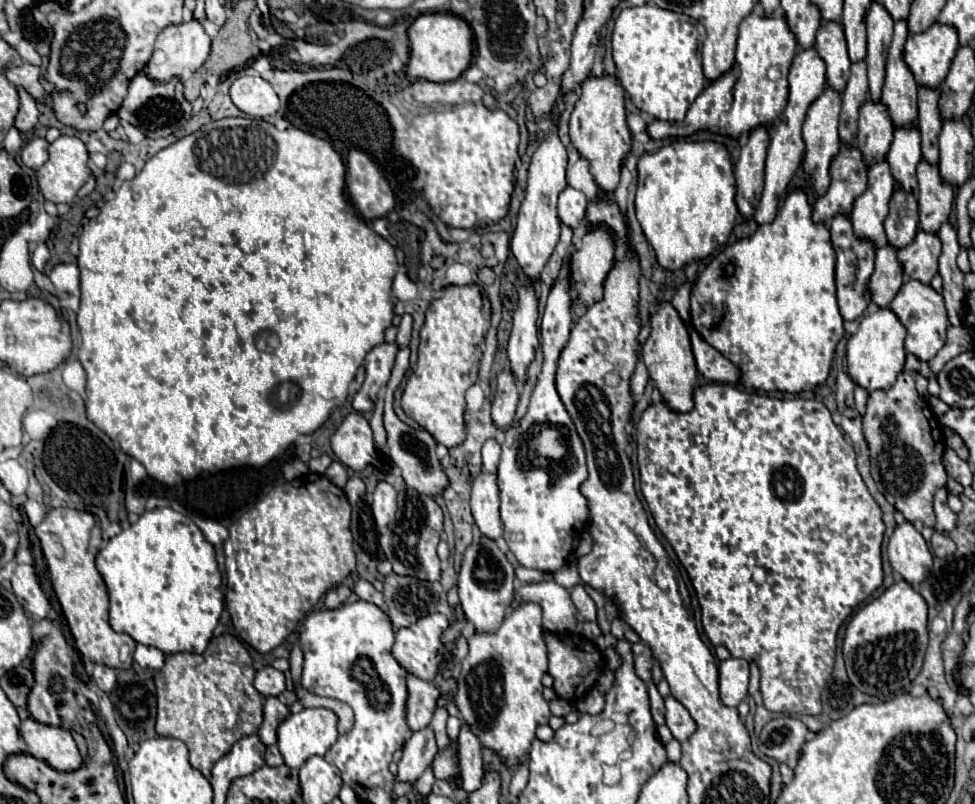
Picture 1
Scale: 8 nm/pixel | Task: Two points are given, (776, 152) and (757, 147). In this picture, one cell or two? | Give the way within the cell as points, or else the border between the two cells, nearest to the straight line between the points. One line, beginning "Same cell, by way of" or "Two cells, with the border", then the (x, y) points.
Two cells, with the border (754, 220), (754, 210), (761, 200), (764, 189), (766, 154), (770, 141), (769, 131)

